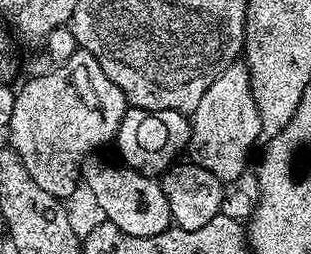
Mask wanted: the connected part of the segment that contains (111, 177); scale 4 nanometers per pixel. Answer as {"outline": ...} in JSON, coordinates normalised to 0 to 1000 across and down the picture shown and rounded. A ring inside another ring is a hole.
{"outline":[[[367,642],[305,646],[273,677],[273,740],[293,752],[309,811],[344,846],[334,850],[341,878],[376,890],[376,906],[402,906],[402,921],[428,921],[441,937],[479,937],[553,894],[543,795],[531,795],[521,720],[508,705],[460,693],[392,642]]]}

